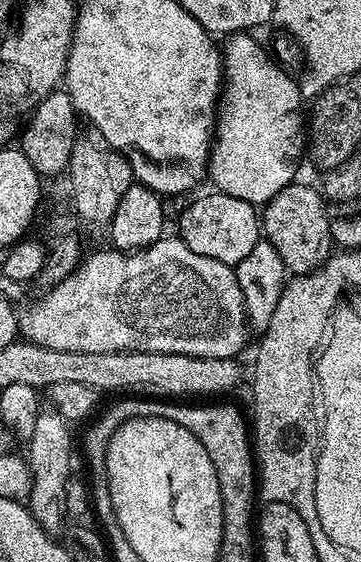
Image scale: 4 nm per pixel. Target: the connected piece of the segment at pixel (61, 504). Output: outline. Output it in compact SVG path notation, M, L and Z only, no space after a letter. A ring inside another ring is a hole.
M42 409L36 417L36 429L32 429L32 437L28 441L30 447L28 462L34 475L28 506L32 517L36 517L40 526L51 533L61 532L68 519L66 485L72 478L70 454L74 451L73 445L70 444L70 431L72 431L71 424L66 422L66 418L59 411Z

